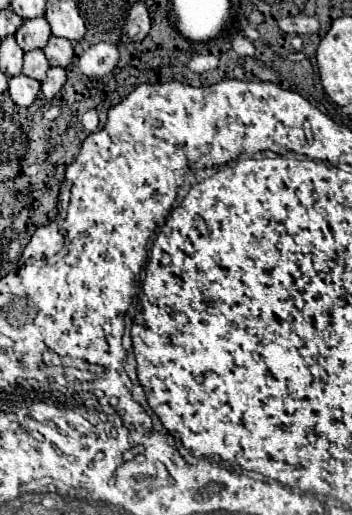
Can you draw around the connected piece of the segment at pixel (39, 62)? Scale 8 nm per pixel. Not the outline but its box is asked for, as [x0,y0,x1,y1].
[22,50,50,82]

